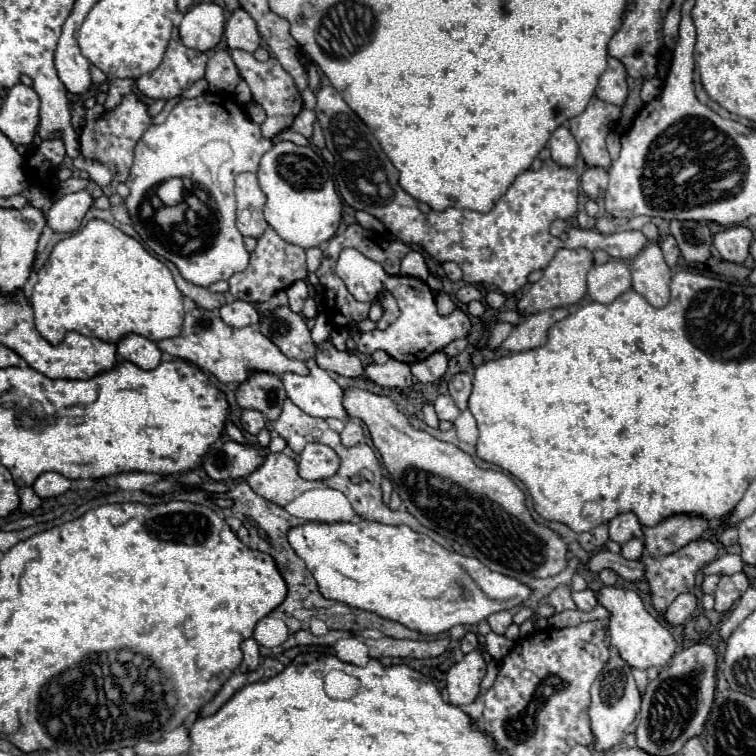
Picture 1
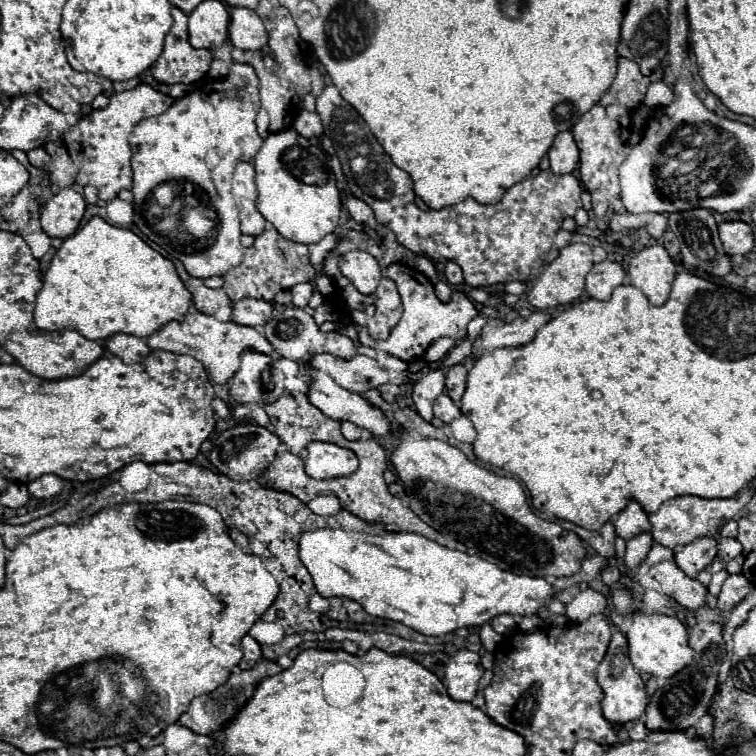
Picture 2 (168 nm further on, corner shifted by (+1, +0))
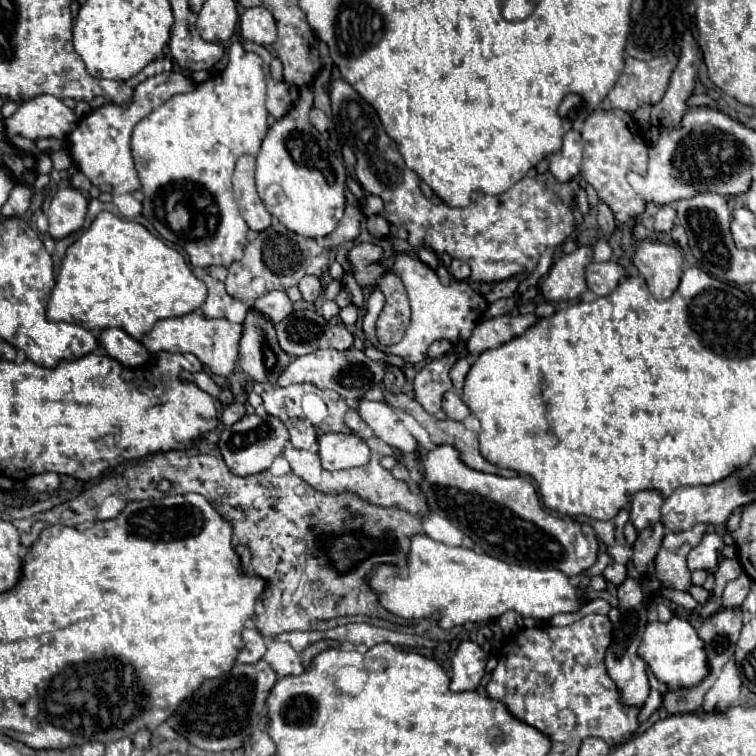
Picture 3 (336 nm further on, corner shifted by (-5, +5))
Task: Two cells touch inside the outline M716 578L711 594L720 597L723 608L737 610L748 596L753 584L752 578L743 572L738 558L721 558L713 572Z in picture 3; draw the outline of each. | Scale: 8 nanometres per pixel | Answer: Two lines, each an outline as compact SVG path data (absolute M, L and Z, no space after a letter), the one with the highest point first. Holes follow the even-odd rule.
M721 558L718 564L718 567L713 572L714 577L716 578L714 583L714 588L711 591L711 594L716 595L716 597L722 596L725 586L729 581L737 579L743 573L743 568L741 567L740 561L738 558Z
M742 573L737 579L729 581L722 592L721 601L723 608L737 610L748 596L753 580L746 573Z

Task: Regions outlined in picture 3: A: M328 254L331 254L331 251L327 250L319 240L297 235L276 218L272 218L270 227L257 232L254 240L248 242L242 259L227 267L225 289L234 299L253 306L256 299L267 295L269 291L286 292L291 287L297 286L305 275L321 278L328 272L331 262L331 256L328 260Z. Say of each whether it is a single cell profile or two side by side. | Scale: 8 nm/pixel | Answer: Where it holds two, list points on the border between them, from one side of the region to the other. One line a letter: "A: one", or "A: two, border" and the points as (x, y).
A: one

